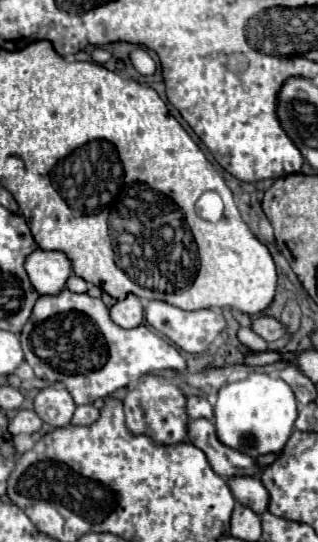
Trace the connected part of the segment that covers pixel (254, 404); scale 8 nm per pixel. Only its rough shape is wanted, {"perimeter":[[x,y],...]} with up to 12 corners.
{"perimeter":[[283,379],[223,385],[219,441],[251,457],[279,453],[297,403]]}

